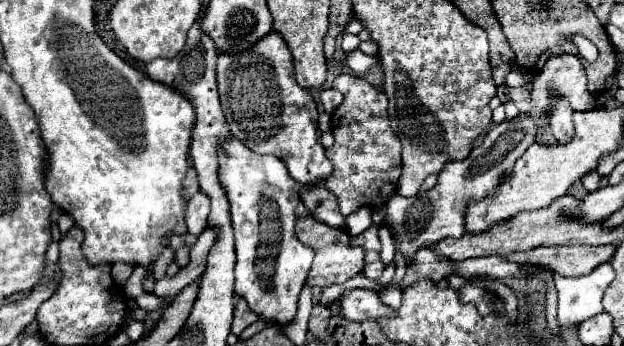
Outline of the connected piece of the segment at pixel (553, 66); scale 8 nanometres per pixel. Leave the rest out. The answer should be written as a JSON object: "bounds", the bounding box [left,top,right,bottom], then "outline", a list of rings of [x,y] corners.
{"bounds":[532,55,596,113],"outline":[[[552,55],[544,63],[542,71],[536,73],[532,99],[540,113],[548,111],[552,95],[564,95],[574,111],[586,111],[590,107],[596,107],[596,97],[588,91],[584,67],[576,55]]]}

